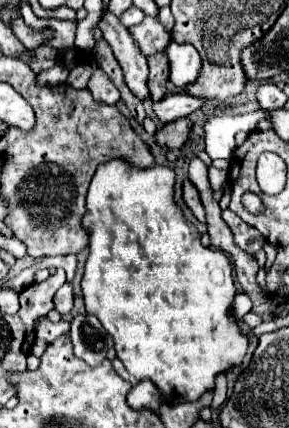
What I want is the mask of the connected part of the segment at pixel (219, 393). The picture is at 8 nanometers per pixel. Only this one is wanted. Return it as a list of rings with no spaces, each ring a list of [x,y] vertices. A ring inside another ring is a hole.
[[[218,374],[218,378],[216,378],[216,386],[214,386],[214,400],[212,400],[212,410],[214,408],[220,408],[222,404],[224,404],[224,400],[226,400],[226,376],[222,376],[222,374]]]

